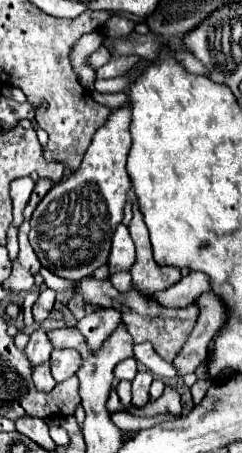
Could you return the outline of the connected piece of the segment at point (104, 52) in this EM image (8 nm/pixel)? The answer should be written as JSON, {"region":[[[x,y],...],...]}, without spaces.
{"region":[[[102,44],[102,46],[100,46],[100,48],[90,56],[90,64],[92,64],[94,68],[100,68],[100,66],[104,66],[110,58],[112,58],[110,50],[106,48],[106,44]]]}

